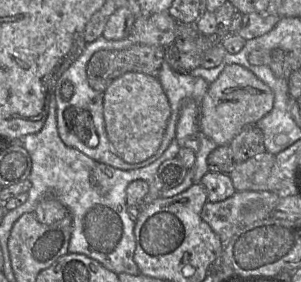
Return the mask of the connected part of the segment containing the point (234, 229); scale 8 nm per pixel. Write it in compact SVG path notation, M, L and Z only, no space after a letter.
M236 191L220 202L207 202L201 211L206 222L223 244L243 228L271 217L271 212L280 200L273 191Z

